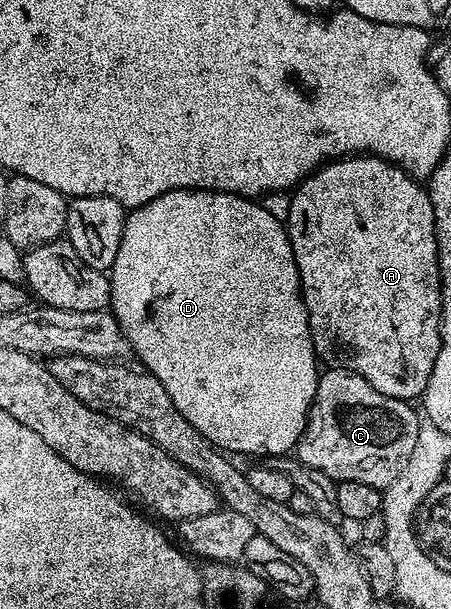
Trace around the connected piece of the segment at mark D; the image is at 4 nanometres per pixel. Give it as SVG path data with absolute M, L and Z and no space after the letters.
M174 189L157 195L149 203L130 210L121 235L121 247L109 270L111 278L111 303L109 312L115 316L125 339L131 344L131 353L169 391L173 407L185 415L189 423L210 441L216 449L228 454L248 453L251 459L270 459L290 454L299 444L299 436L307 425L307 414L315 401L315 392L321 372L315 355L315 344L303 302L303 289L299 285L297 259L289 243L286 224L279 221L258 200L240 197L238 193L221 193L218 189Z

